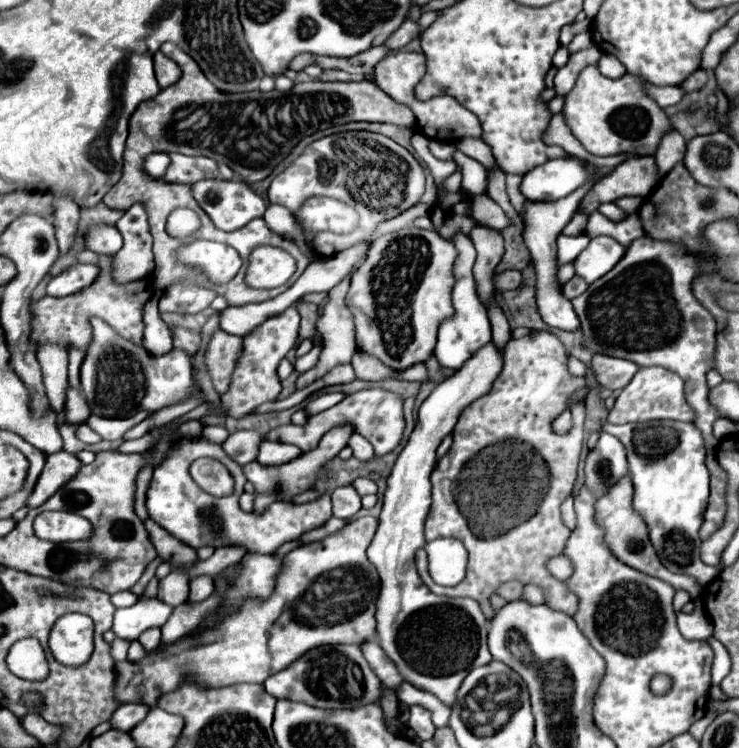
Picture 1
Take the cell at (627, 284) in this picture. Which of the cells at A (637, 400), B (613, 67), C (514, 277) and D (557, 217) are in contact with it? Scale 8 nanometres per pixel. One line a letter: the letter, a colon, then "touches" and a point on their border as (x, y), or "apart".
A: touches (683, 382)
B: apart
C: apart
D: touches (576, 314)

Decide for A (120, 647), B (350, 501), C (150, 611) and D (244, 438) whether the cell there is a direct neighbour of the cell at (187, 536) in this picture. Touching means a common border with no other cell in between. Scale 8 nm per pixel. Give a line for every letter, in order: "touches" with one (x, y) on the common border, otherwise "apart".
A: apart
B: touches (331, 505)
C: apart
D: touches (230, 456)

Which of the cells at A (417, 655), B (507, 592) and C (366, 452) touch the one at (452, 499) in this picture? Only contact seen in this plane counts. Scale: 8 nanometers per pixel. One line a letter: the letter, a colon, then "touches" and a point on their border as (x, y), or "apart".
A: touches (445, 595)
B: touches (511, 581)
C: apart

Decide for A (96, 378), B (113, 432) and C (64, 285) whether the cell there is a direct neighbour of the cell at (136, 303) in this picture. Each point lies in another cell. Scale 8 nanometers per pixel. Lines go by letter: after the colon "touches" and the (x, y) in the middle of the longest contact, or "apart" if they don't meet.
A: touches (111, 326)
B: apart
C: touches (80, 290)

